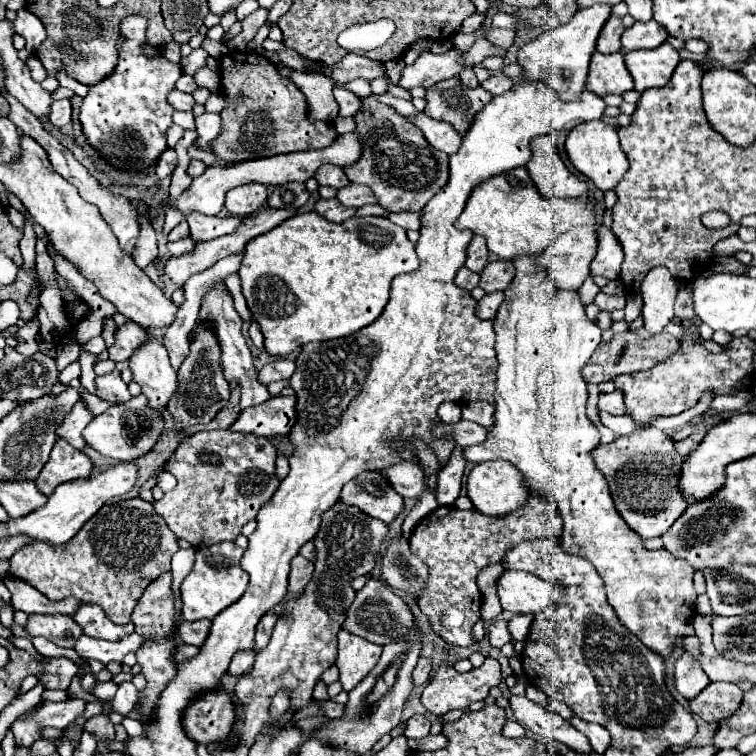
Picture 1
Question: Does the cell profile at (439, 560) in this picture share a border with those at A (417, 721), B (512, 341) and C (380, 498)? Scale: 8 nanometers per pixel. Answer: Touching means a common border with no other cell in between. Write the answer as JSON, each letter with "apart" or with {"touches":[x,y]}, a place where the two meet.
{"A":"apart","B":{"touches":[557,508]},"C":"apart"}

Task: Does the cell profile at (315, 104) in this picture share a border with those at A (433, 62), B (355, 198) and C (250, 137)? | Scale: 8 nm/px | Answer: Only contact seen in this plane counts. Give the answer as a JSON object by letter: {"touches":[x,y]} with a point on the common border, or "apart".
{"A":"apart","B":"apart","C":{"touches":[306,104]}}

